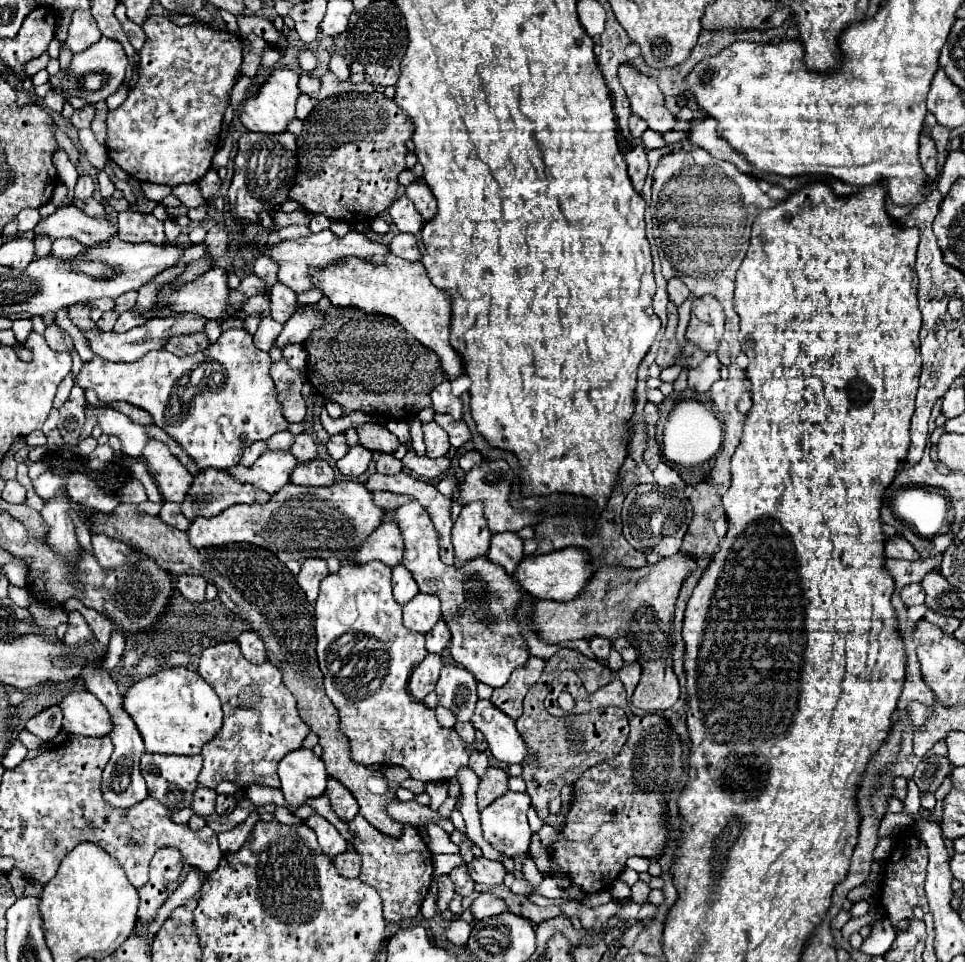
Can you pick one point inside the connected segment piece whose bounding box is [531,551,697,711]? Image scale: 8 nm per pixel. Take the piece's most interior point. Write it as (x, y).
(638, 604)

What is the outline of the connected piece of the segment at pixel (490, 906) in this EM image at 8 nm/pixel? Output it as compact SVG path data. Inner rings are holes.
M481 893L481 895L471 903L469 909L471 909L475 921L479 921L479 919L483 919L483 917L491 917L491 915L497 915L497 913L507 911L507 905L505 905L501 899L493 897L491 893Z

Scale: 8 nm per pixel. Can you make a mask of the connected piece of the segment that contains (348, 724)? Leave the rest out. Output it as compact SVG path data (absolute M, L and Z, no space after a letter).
M371 561L359 567L341 567L321 581L315 603L317 657L325 679L325 691L339 711L339 727L351 743L351 757L361 765L401 765L413 779L445 781L453 779L457 769L467 765L469 751L453 729L443 729L433 709L415 701L409 691L409 675L425 657L425 635L405 629L401 623L401 605L391 595L391 567Z

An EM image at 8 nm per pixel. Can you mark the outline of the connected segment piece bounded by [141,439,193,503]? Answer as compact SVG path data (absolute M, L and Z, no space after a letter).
M151 439L141 455L147 461L147 469L161 489L165 501L181 503L193 483L193 475L185 465L167 449L165 443Z

